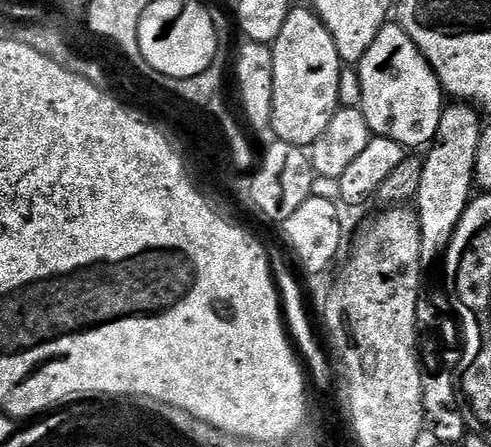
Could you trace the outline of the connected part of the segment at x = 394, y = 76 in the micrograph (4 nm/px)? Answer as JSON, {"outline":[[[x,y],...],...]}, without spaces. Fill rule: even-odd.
{"outline":[[[385,24],[380,29],[358,69],[362,80],[362,100],[358,108],[366,116],[366,124],[370,124],[375,137],[394,140],[406,148],[424,148],[434,141],[438,120],[446,105],[444,87],[423,52],[399,24]]]}

